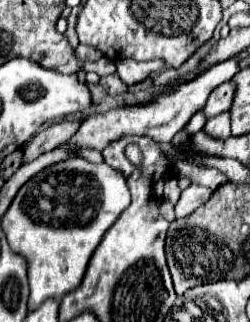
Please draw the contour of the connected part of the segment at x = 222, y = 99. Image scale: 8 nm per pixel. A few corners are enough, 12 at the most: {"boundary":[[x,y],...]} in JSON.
{"boundary":[[234,83],[212,91],[204,113],[214,117],[232,107]]}

